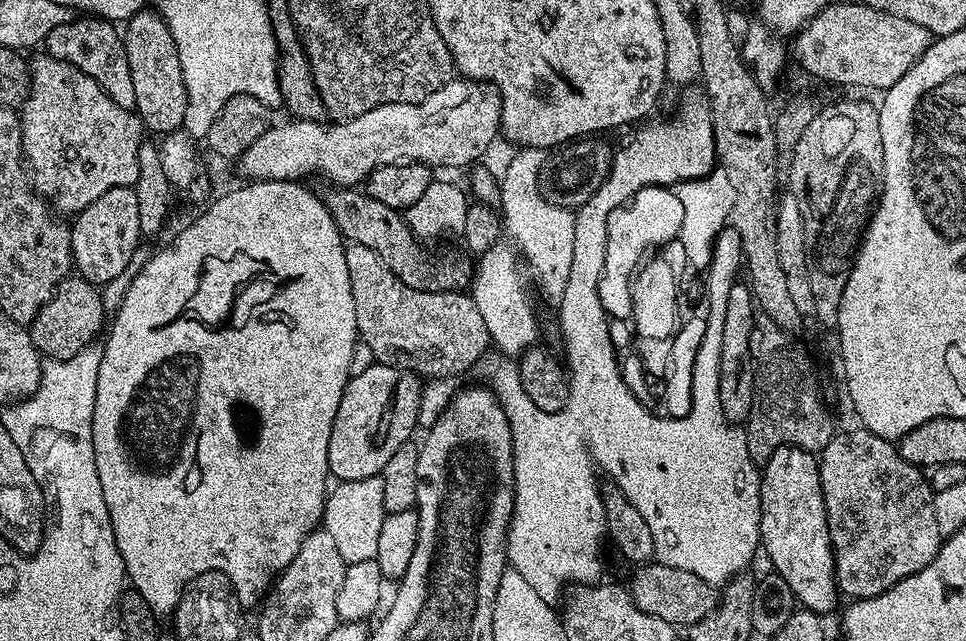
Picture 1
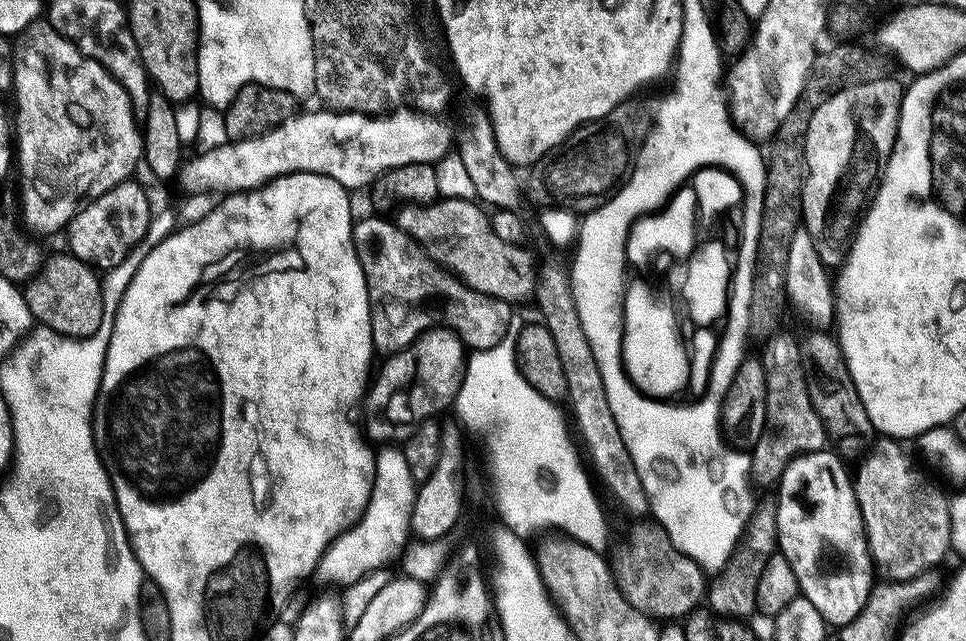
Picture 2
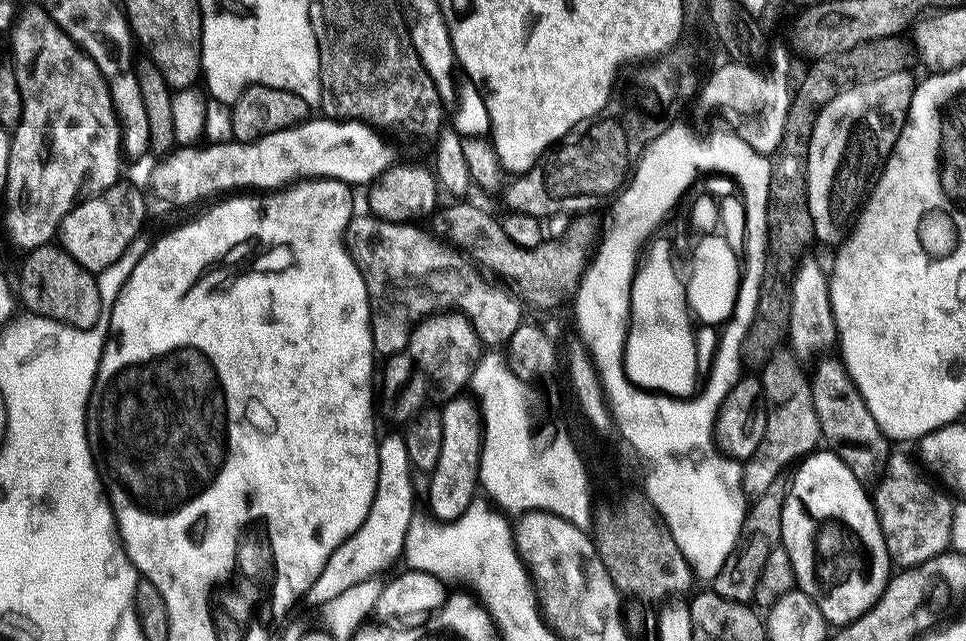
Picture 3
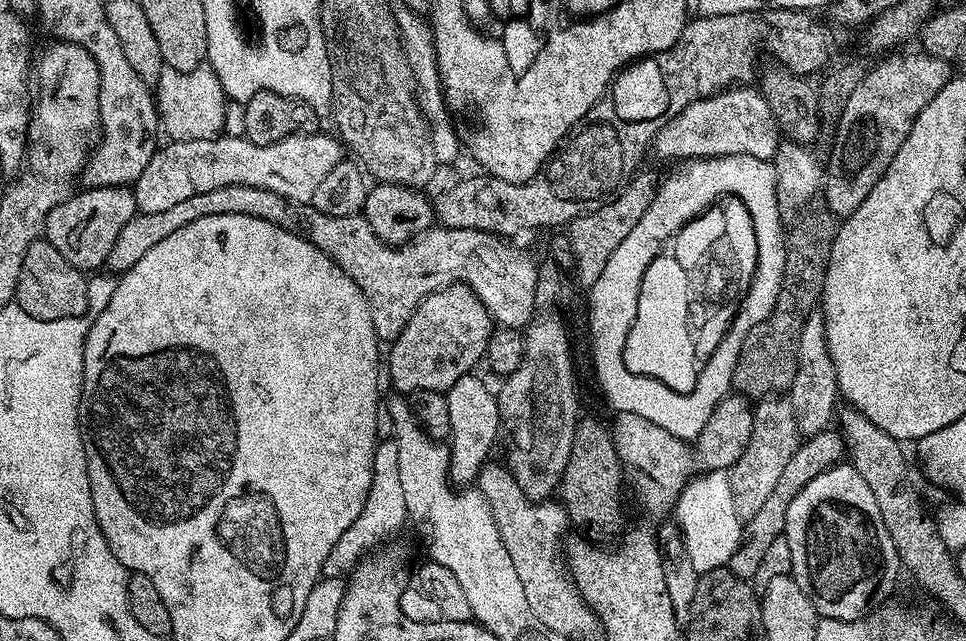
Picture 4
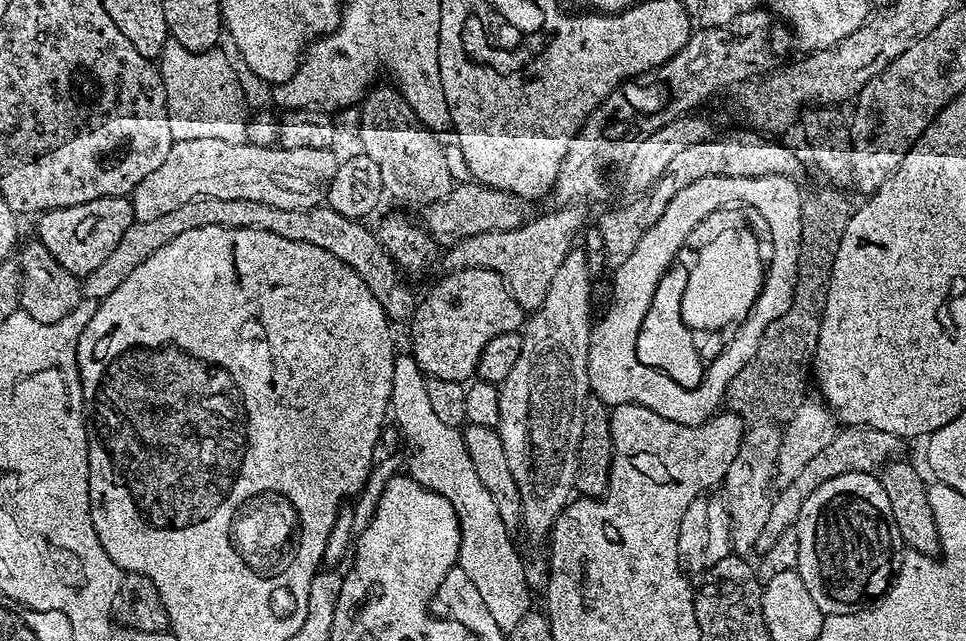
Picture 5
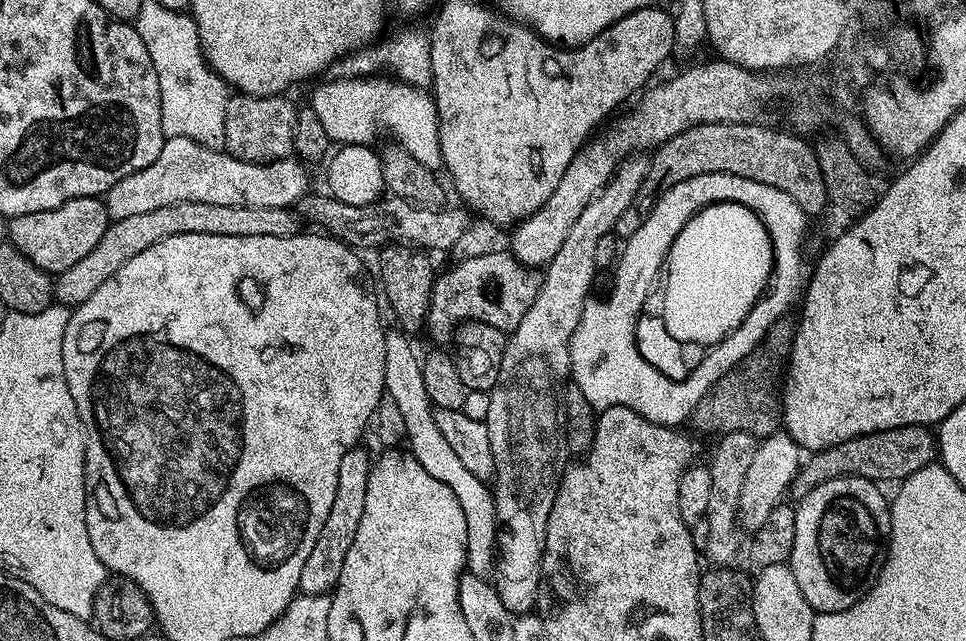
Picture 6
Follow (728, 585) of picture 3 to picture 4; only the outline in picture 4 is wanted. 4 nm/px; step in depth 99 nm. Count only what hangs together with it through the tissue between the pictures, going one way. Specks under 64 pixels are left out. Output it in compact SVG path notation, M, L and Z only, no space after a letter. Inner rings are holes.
M836 430L816 432L796 447L796 453L790 458L790 462L786 462L786 470L782 470L782 478L778 478L774 491L766 497L766 503L758 509L758 514L754 514L754 518L750 518L743 525L738 550L726 565L735 576L747 581L756 577L758 565L770 551L770 546L779 536L784 535L786 510L790 510L790 502L796 497L798 490L802 490L806 482L818 478L818 474L822 474L828 468L835 468L845 456L844 438Z

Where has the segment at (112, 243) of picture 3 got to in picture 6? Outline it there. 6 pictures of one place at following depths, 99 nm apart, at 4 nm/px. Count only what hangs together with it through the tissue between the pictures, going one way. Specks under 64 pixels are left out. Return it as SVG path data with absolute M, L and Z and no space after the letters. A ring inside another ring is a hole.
M94 196L73 198L57 208L42 210L34 214L22 214L13 216L7 221L8 236L10 243L17 248L34 266L38 266L49 274L59 274L70 270L74 262L86 258L94 246L106 234L110 217L103 199Z

